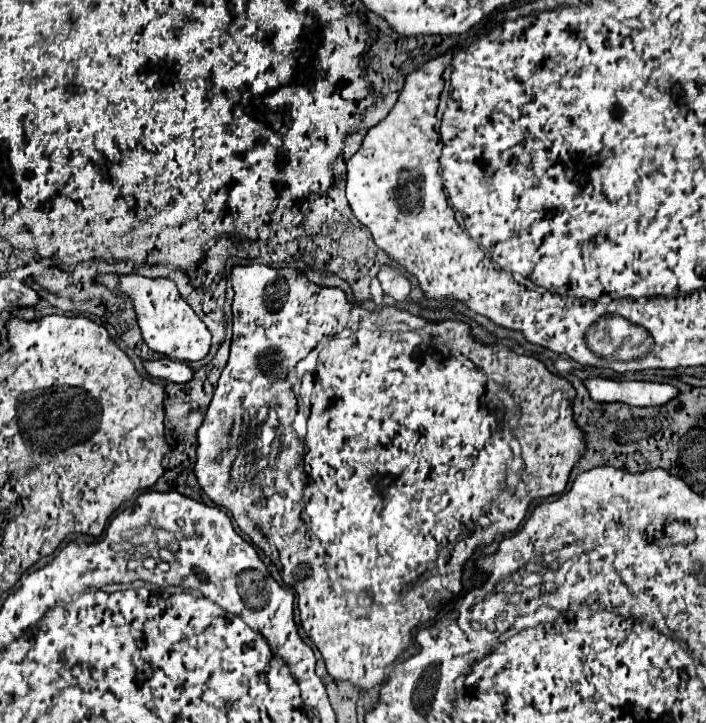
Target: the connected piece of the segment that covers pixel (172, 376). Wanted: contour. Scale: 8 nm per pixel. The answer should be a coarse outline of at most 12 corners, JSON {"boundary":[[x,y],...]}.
{"boundary":[[142,360],[148,376],[188,382],[192,368],[170,360]]}

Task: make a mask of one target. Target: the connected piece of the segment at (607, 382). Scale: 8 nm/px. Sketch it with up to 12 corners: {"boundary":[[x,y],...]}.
{"boundary":[[584,380],[592,400],[662,406],[672,384]]}

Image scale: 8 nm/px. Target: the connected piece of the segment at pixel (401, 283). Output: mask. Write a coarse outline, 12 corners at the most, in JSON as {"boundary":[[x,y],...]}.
{"boundary":[[380,266],[382,290],[394,300],[408,298],[410,280],[398,268]]}

